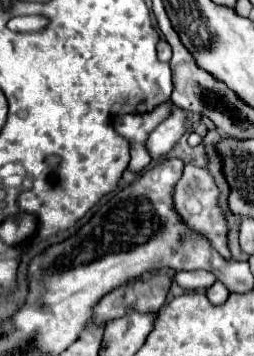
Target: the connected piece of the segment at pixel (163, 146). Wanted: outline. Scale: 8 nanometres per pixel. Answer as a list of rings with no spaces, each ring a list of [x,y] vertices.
[[[173,106],[169,108],[169,116],[149,134],[145,148],[149,150],[149,156],[153,160],[159,160],[161,156],[169,154],[171,148],[179,142],[179,138],[187,132],[187,114]]]

